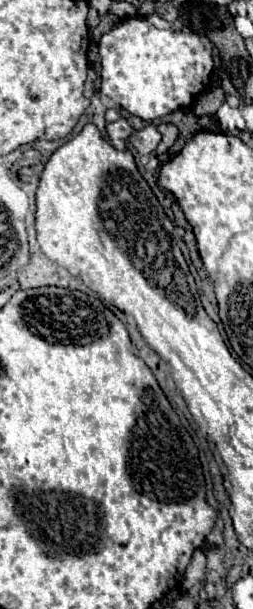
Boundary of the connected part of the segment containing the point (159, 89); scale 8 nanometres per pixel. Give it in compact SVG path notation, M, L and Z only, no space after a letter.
M124 18L116 28L100 38L98 44L102 58L100 74L100 96L108 96L116 106L128 110L130 114L152 122L156 118L168 116L180 108L190 108L192 102L210 86L210 76L214 70L212 42L206 36L194 34L190 30L158 30L146 18Z

